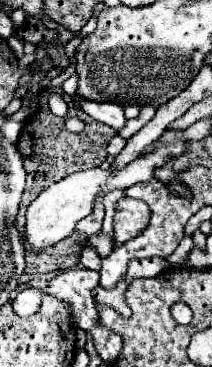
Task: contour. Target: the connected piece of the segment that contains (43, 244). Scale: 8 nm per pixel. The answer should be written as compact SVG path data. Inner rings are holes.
M177 140L169 146L159 146L153 148L149 154L133 160L129 166L125 166L119 172L111 172L111 170L101 170L101 168L91 168L85 172L75 172L55 184L51 184L49 188L45 188L27 208L25 214L25 238L23 242L29 244L35 252L41 252L49 246L55 246L59 240L67 238L73 234L75 224L85 218L87 214L91 214L93 210L93 202L97 198L97 194L101 192L109 192L113 188L129 188L137 182L147 182L153 178L153 170L163 166L169 158L173 156L181 156L181 152L185 150L185 142Z

